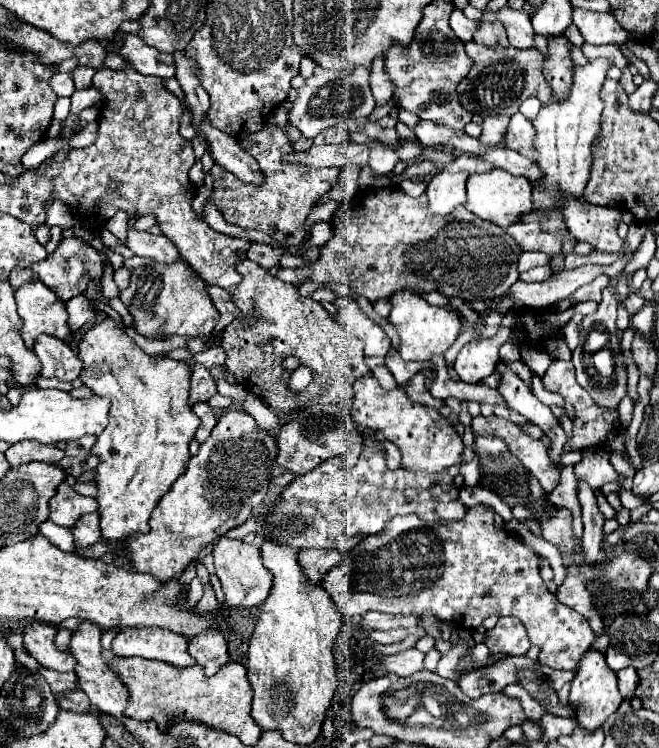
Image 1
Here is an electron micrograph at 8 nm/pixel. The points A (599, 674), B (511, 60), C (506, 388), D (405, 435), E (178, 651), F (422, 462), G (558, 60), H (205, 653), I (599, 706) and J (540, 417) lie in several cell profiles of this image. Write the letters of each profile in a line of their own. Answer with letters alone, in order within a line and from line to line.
A I
B
C J
D F
E
G
H

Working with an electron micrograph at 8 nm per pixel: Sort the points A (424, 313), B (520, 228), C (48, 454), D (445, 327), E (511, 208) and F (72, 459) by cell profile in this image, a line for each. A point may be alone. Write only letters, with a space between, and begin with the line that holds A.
A D
B
C
E
F

